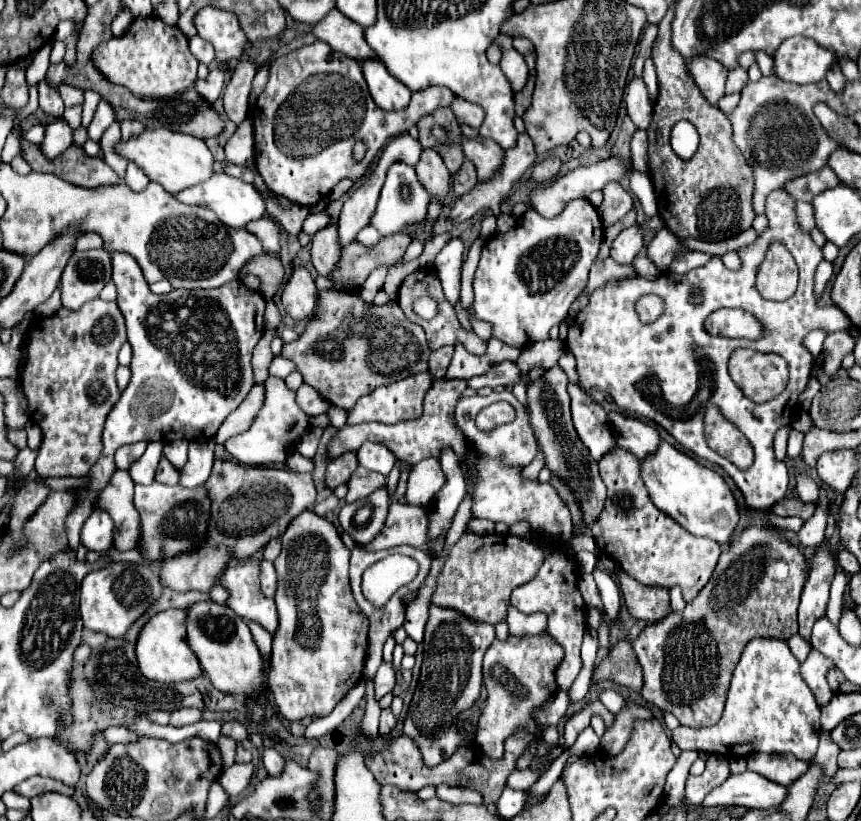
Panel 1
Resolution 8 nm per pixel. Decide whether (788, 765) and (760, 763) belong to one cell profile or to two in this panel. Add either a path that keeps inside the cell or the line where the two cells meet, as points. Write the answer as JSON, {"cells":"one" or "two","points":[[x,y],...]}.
{"cells":"one","points":[[774,764]]}

